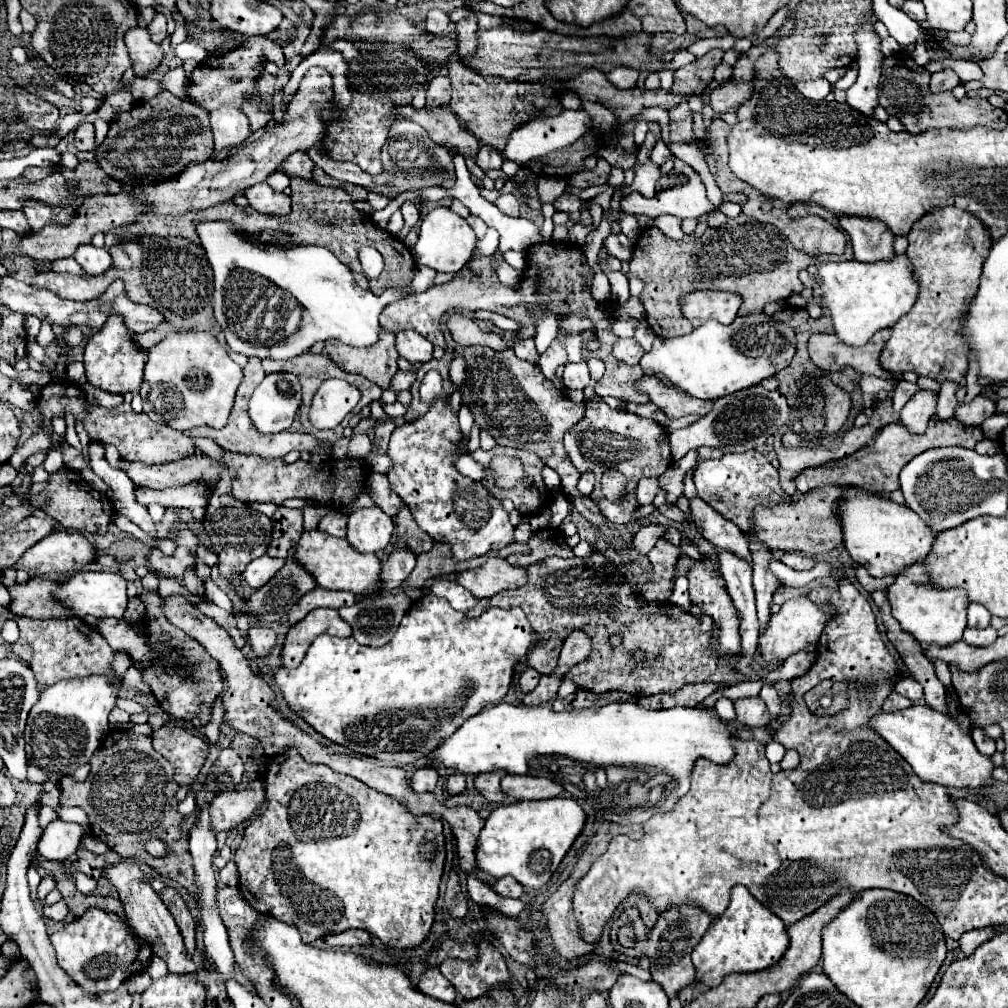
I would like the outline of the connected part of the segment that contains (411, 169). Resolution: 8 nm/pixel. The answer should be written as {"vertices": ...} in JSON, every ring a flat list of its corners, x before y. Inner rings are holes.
{"vertices":[[409,120,397,122,389,130,387,144,385,144,385,172,381,176,369,176,357,164,351,164,351,162,335,162,319,146,321,144,315,144,313,148,309,148,307,154,331,178,363,186,365,190,381,194,381,196,389,196,389,194,399,196,403,192,413,192,413,190,421,190,421,188,429,188,429,186,441,186,443,180,449,180,449,178,455,176,453,158,447,156,447,148,443,148,439,144,433,144,433,140,429,140,429,134,419,124,409,122],[393,142,401,142,401,146,397,148,397,146,393,146]]}

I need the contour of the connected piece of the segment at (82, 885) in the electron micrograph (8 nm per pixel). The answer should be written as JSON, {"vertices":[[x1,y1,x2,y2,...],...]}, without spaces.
{"vertices":[[71,868,71,874,73,874,73,880,75,880,75,886,83,892,83,894,91,894,97,886,97,880,93,876,87,876,75,868]]}

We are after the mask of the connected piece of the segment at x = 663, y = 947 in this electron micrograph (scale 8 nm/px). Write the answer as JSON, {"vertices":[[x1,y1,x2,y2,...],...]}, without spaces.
{"vertices":[[681,904,681,908,667,908,659,914,659,920,651,930,637,932,637,946,651,960,653,980,665,988,667,996,681,992,689,982,695,980,695,968,691,964,691,952,711,926,713,916,709,912,701,912,701,908,693,908,693,904]]}

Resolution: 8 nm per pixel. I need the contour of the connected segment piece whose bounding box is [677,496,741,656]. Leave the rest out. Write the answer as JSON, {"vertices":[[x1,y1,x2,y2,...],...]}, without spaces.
{"vertices":[[681,496,677,500,677,506,681,508,681,512,685,512,685,520,683,520,683,532,689,540,693,540,697,546,699,546,699,552,701,552,701,562,695,564,689,572,687,572,687,578,689,578,689,596,695,604,699,604,707,616,713,618,717,630,715,630,715,638,717,638,717,650,719,654,723,656,737,656,739,654,739,648,741,648,741,636,739,636,739,616,737,616,737,610,733,606,733,600,731,596,727,594,727,588,725,588,725,580,715,572,715,560,717,560,717,552,715,552,715,546,703,538,703,534,699,532,699,528,695,526,693,522,693,516,691,516,691,508,689,508,689,500,685,496]]}

